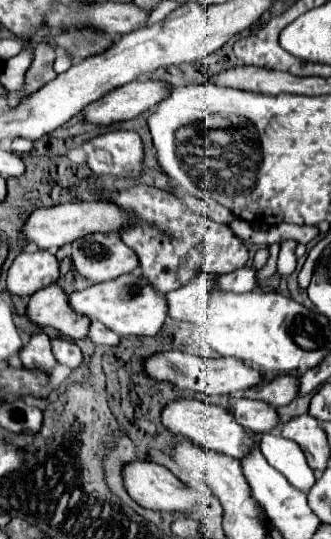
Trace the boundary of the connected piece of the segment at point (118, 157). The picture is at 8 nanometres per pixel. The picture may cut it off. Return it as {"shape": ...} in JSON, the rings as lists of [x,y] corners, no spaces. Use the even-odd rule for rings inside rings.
{"shape":[[[116,130],[86,142],[88,166],[98,176],[112,178],[138,178],[144,168],[142,140],[136,132]]]}

